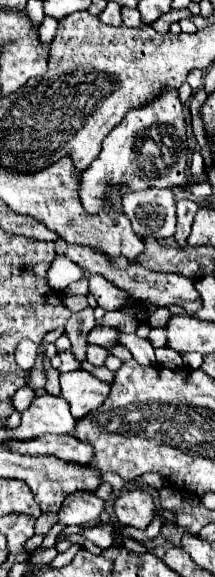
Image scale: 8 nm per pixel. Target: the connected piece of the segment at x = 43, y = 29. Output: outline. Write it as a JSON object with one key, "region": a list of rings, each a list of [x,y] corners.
{"region":[[[44,16],[44,20],[42,20],[42,26],[40,26],[40,36],[42,36],[42,42],[46,44],[46,48],[48,48],[50,38],[54,38],[56,24],[58,24],[58,20],[56,20],[56,18],[52,18],[52,16]]]}

